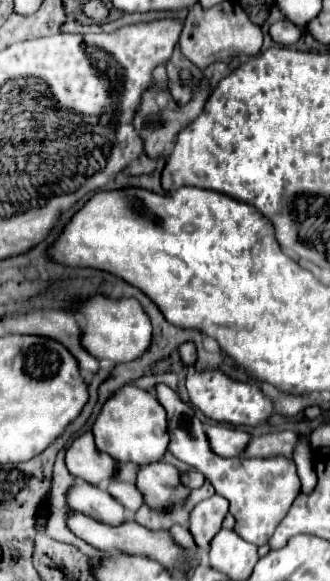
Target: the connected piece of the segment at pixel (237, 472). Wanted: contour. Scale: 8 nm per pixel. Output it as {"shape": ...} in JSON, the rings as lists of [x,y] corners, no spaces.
{"shape":[[[158,384],[156,398],[168,412],[168,432],[170,444],[168,450],[188,466],[200,470],[220,496],[230,502],[230,514],[236,518],[234,532],[240,534],[246,542],[256,546],[268,544],[276,526],[288,514],[294,498],[300,494],[300,480],[292,460],[276,458],[220,458],[216,456],[206,440],[206,432],[194,410],[180,400],[180,396],[166,384]]]}

